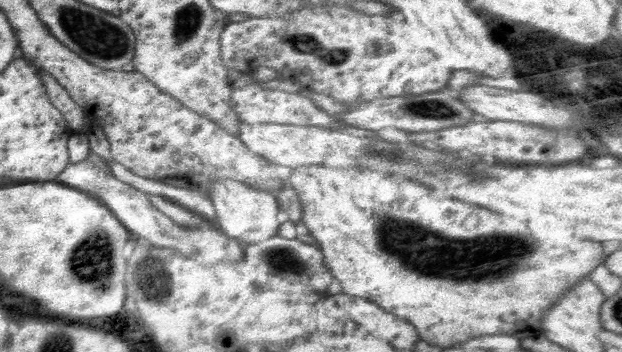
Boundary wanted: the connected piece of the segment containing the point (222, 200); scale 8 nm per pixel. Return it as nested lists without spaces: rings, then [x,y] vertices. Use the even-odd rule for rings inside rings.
[[[214,180],[209,185],[211,200],[219,229],[228,237],[241,240],[243,244],[267,240],[280,226],[276,214],[280,211],[277,198],[272,193],[253,188],[236,180]]]

